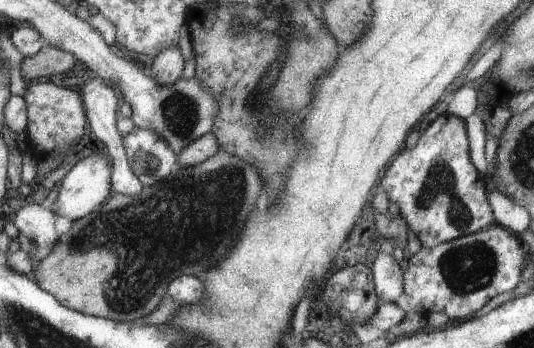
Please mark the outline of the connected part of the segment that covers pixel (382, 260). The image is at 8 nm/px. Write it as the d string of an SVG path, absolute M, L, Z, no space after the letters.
M378 252L370 269L378 304L395 303L396 298L401 296L403 286L403 271L399 263L391 255Z

